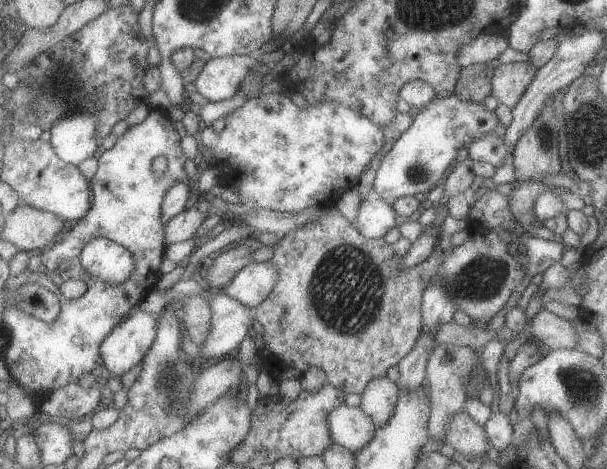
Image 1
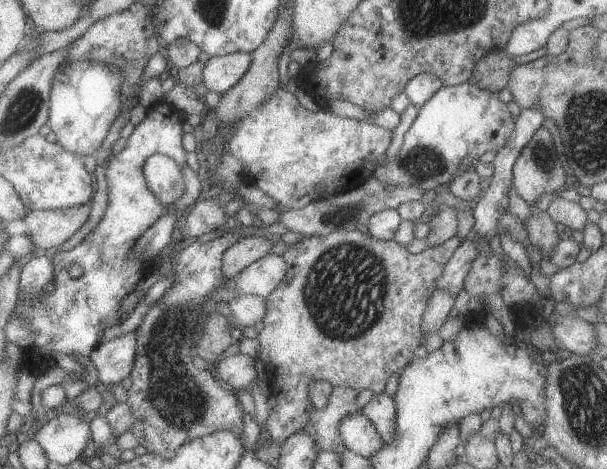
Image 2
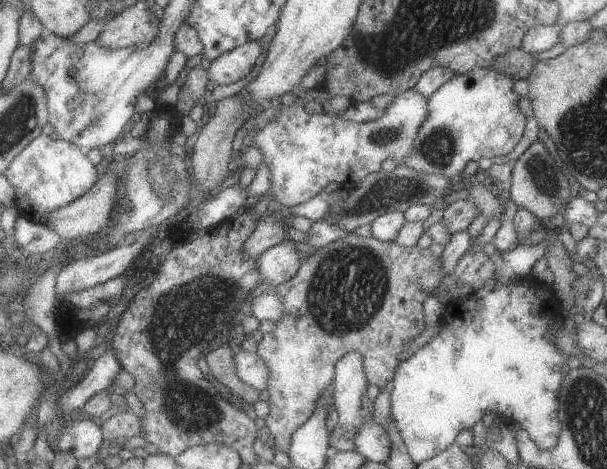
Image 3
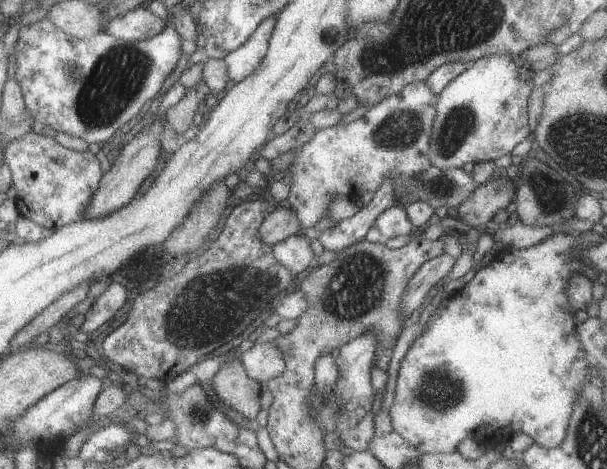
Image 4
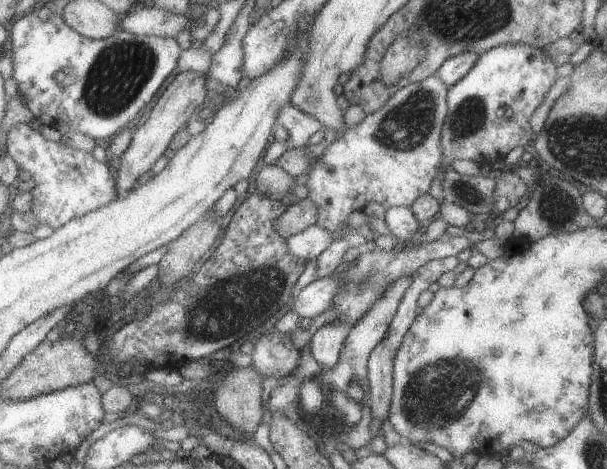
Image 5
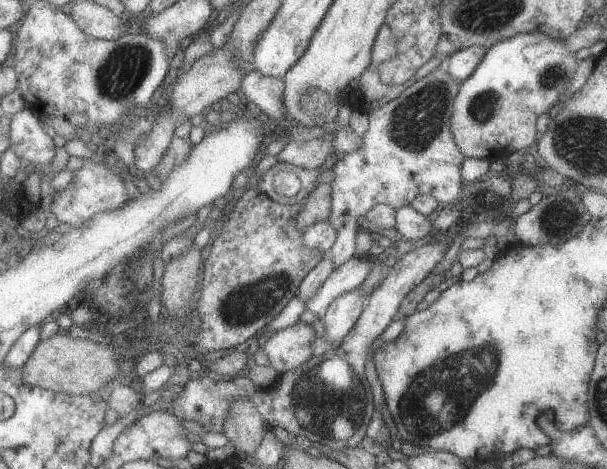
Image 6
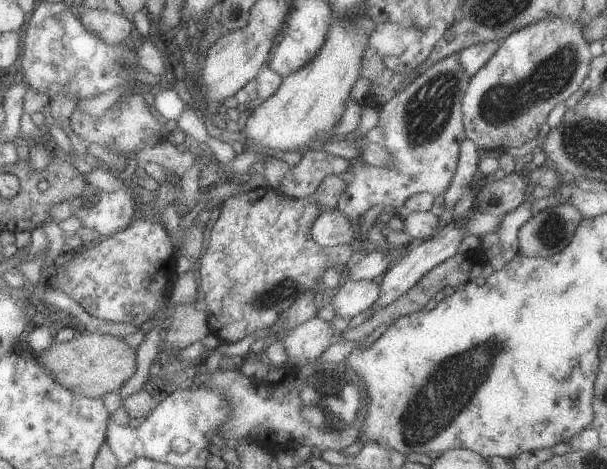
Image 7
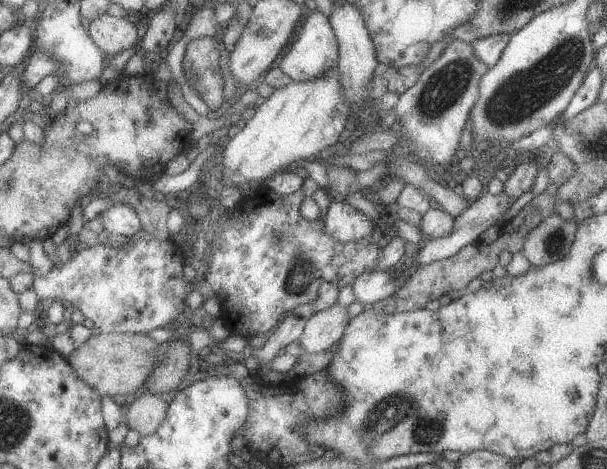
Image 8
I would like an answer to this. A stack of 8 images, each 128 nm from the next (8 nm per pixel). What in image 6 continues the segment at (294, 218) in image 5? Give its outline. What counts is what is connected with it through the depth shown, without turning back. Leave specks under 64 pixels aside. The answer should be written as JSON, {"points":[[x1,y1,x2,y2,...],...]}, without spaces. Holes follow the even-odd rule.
{"points":[[321,182,305,200,303,210,298,213,298,225,308,229,314,224,329,221,332,213,332,184]]}

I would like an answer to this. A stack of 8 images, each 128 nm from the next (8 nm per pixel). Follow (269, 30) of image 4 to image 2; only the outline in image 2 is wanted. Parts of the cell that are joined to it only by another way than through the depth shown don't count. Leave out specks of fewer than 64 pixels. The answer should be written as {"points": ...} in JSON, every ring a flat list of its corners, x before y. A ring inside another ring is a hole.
{"points":[[245,51,210,57,204,70,207,90,222,96,247,74,253,62,253,53]]}

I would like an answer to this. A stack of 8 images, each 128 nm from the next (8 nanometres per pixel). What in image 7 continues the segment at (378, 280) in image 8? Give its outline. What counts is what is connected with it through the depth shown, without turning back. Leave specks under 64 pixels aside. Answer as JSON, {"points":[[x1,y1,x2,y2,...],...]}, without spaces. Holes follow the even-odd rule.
{"points":[[347,278,331,301,335,316,349,318,357,316,363,310,371,308,379,300,381,291,380,284,377,284,375,280]]}

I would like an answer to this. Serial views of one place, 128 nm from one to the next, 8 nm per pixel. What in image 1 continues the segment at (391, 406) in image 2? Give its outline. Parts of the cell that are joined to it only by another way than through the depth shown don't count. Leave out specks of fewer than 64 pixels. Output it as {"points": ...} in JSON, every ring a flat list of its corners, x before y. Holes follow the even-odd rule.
{"points":[[388,377,373,379,362,394,361,408,375,421,378,427,384,427,395,414,401,388]]}

